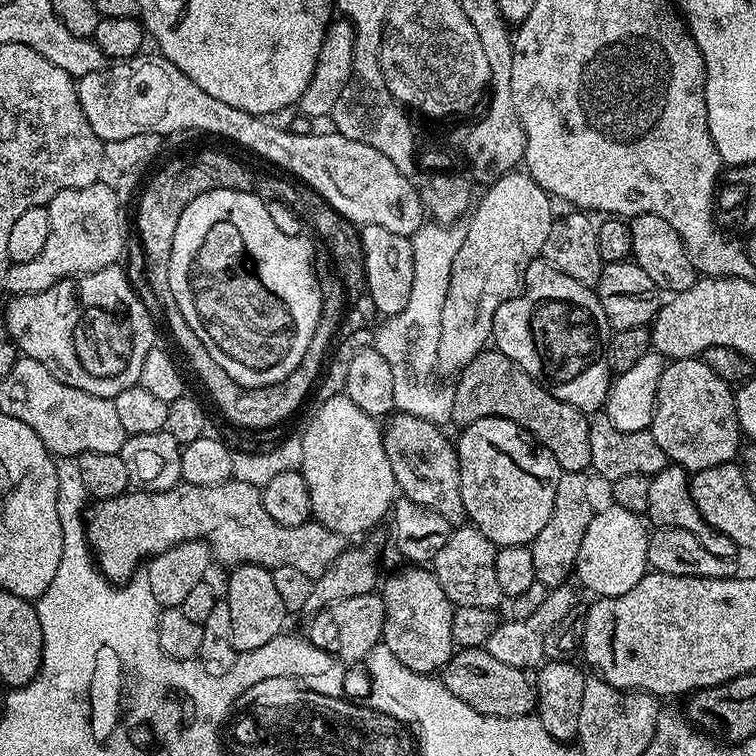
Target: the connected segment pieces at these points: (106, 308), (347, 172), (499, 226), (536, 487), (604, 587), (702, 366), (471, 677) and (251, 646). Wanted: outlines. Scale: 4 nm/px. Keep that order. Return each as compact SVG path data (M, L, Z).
M111 264L102 270L86 272L83 276L60 280L50 286L50 290L12 296L9 301L2 320L3 327L8 329L8 340L23 355L48 367L58 382L66 382L66 386L86 390L86 394L107 400L140 383L142 361L157 343L156 328L152 325L152 316L147 306L140 301L139 294L132 289L127 274L120 266Z
M158 52L133 56L126 61L119 61L109 65L102 71L94 71L79 77L77 81L79 104L90 122L91 129L98 134L105 143L118 141L127 142L138 134L154 133L158 138L164 138L174 132L205 132L208 136L221 136L232 144L241 144L248 152L277 164L280 168L289 168L297 177L299 183L307 184L314 189L326 203L338 214L357 226L377 224L386 226L390 234L412 237L419 228L425 227L426 213L421 193L415 188L409 177L398 172L398 166L386 158L386 154L378 154L374 146L366 146L366 142L354 142L354 138L346 138L340 132L327 130L320 132L313 130L310 134L294 135L287 127L271 124L271 119L255 116L246 110L238 110L234 106L226 106L226 102L218 102L206 90L194 86L178 66L170 64L169 60Z
M527 171L505 172L489 184L492 185L485 190L484 197L481 200L479 197L471 209L472 221L467 221L466 238L462 238L458 258L454 258L450 270L450 290L446 290L446 302L442 302L442 326L438 338L436 367L441 373L459 373L479 352L485 351L486 345L492 339L492 323L498 306L520 291L525 270L543 253L546 234L550 234L554 219L553 197L542 186L538 186L538 182L534 182L534 178Z
M483 416L478 418L478 422L463 425L460 437L455 437L456 457L460 463L460 485L462 486L462 506L466 506L466 514L470 521L471 527L477 528L482 534L486 534L486 538L490 538L490 542L494 542L499 547L518 546L519 544L531 545L533 538L542 531L542 526L546 526L546 521L550 518L550 510L554 510L554 494L558 490L558 478L560 477L560 467L554 458L554 454L550 454L550 450L546 450L542 445L537 444L533 440L529 432L519 428L514 422L510 422L506 418L498 418L497 416Z
M613 503L606 504L606 507L602 510L597 509L593 513L586 535L582 540L581 546L579 546L578 558L574 569L576 578L579 578L586 589L594 592L592 593L593 595L597 597L617 597L618 594L624 594L627 590L633 589L648 571L648 538L650 530L645 525L647 526L647 523L643 517Z
M703 358L665 363L664 373L658 382L650 431L669 461L689 474L710 470L710 466L733 463L742 452L742 433L733 385L718 378Z
M487 647L461 648L452 657L452 661L442 670L442 682L450 694L462 698L466 706L478 710L478 714L510 718L527 716L537 707L536 685L529 673L523 668L506 666L498 658L490 655Z
M238 564L228 576L226 599L230 606L232 636L237 653L253 652L258 646L266 646L275 636L285 631L286 613L282 606L282 597L274 586L274 578L269 569L257 564Z

